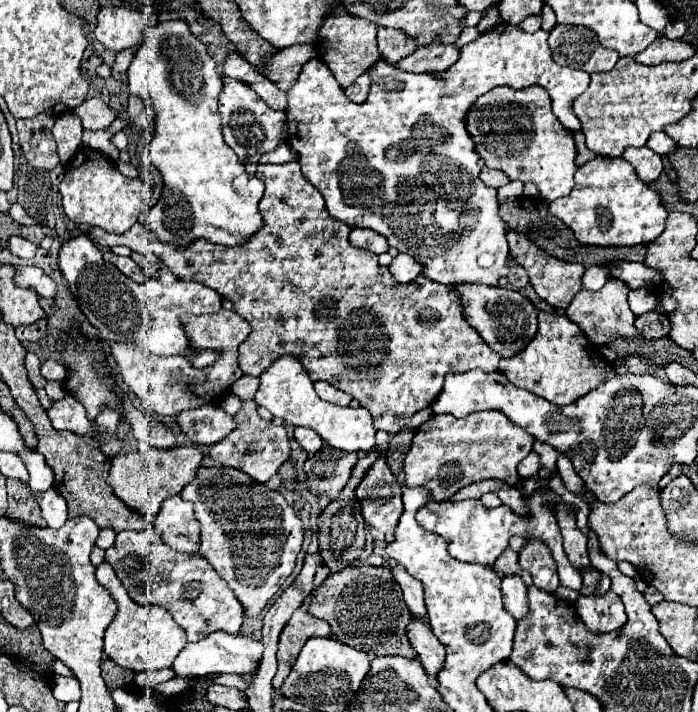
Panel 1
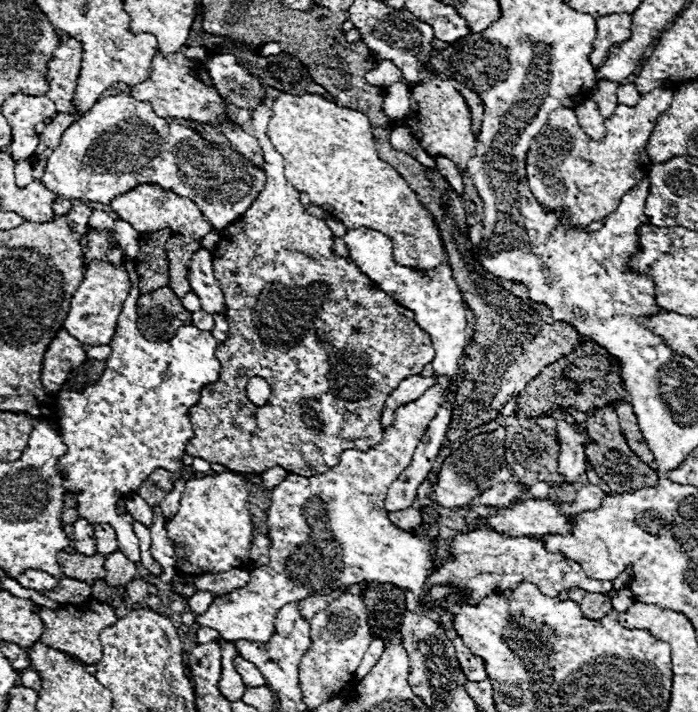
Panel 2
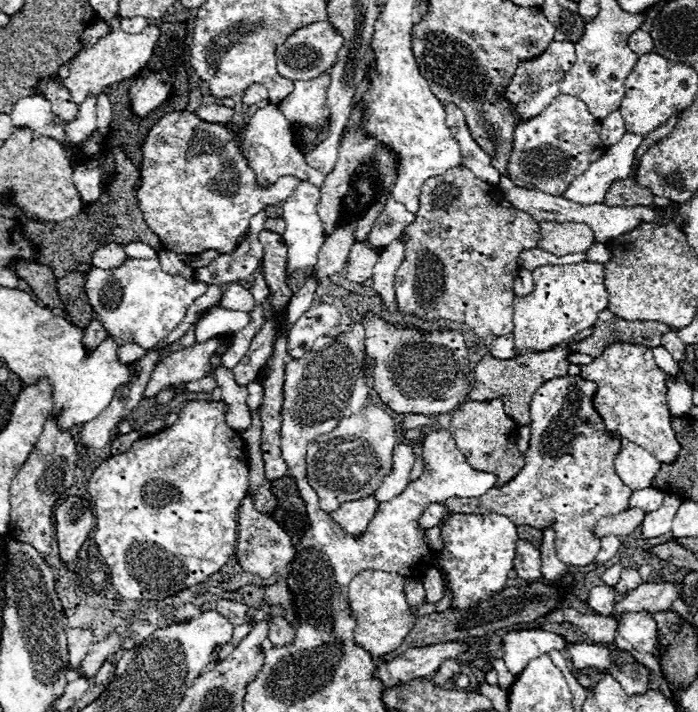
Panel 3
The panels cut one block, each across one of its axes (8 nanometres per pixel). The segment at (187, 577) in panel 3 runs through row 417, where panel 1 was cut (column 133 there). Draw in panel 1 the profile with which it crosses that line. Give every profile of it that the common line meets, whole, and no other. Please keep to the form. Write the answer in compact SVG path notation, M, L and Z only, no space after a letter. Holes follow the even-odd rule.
M82 148L66 164L64 180L60 182L60 196L62 196L62 208L72 222L98 226L112 234L124 234L138 222L138 216L144 210L148 210L148 200L152 198L152 190L150 184L120 174L114 162L104 158L100 152ZM86 156L100 156L100 158L86 158Z

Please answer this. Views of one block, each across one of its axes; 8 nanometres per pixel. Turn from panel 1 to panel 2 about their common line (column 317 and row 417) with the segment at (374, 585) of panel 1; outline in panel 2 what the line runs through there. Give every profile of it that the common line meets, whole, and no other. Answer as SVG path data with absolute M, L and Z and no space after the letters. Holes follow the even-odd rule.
M606 406L600 412L588 416L584 428L590 434L590 438L594 440L586 448L588 462L592 464L596 474L608 484L608 488L612 492L618 492L618 494L622 494L622 492L636 492L640 488L654 488L658 484L656 470L652 470L648 464L640 462L640 458L628 448L626 438L624 438L622 430L620 430L620 420L618 420L618 416L616 416L612 406Z

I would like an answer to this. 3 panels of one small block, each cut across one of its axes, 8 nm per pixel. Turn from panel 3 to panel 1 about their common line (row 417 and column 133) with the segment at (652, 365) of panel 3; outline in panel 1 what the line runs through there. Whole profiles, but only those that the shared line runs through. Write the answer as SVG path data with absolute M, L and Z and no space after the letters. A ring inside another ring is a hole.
M102 562L96 568L96 580L108 592L112 592L112 598L116 600L116 606L118 606L118 612L116 612L116 616L114 616L114 620L108 626L106 636L104 636L106 656L110 660L114 660L118 666L130 668L134 672L170 668L174 658L188 644L188 640L186 640L184 630L180 626L176 626L176 622L172 620L168 610L164 610L162 606L140 606L140 604L132 602L126 588L116 578L116 574L108 562Z

